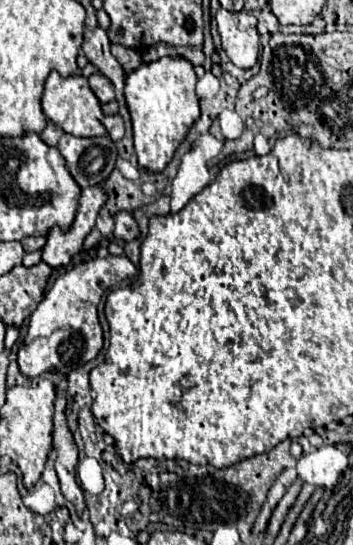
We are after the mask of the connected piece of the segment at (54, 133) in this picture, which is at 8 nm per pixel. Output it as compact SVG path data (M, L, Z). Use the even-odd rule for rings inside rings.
M47 121L47 127L43 129L43 133L39 135L47 145L57 145L57 141L59 141L59 137L63 135L63 131L55 125L55 123L51 123L51 121Z

